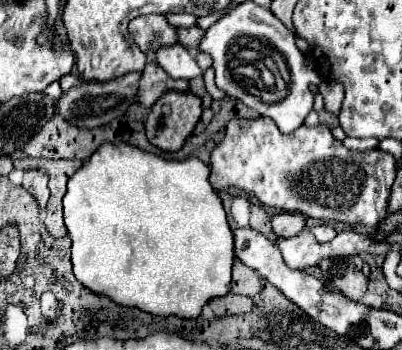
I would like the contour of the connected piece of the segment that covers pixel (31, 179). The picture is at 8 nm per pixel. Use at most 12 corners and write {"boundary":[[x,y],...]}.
{"boundary":[[40,168],[24,170],[22,188],[46,206],[48,174]]}

